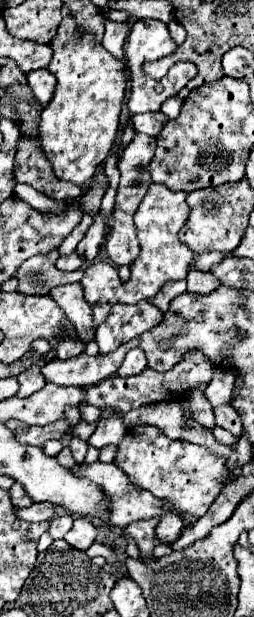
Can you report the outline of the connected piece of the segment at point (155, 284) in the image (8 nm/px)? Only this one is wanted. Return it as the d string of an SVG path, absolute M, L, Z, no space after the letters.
M151 184L143 202L139 204L139 210L135 212L135 226L137 226L137 238L141 244L141 254L131 264L131 278L123 282L117 274L117 268L109 262L97 262L85 268L85 276L81 280L85 300L93 310L93 324L99 326L105 318L111 306L115 304L137 304L141 300L151 300L167 282L171 280L183 280L187 276L187 270L193 264L195 254L183 246L177 238L177 232L185 224L189 216L189 206L185 202L185 192L171 192L163 184Z

